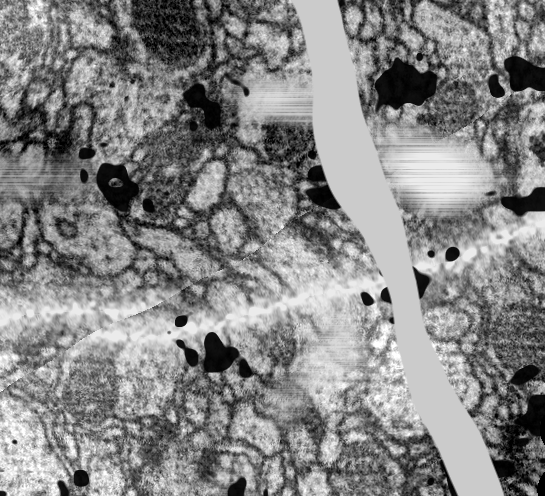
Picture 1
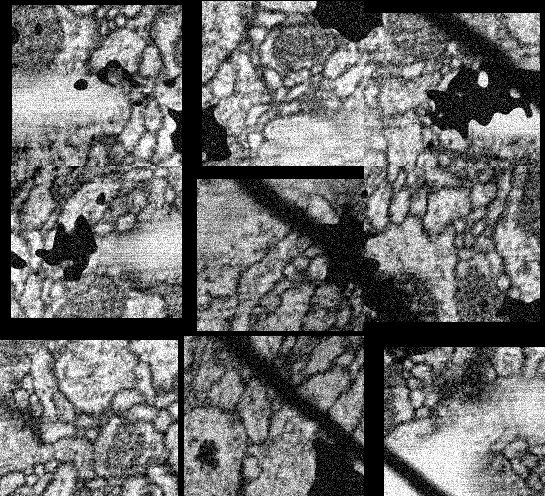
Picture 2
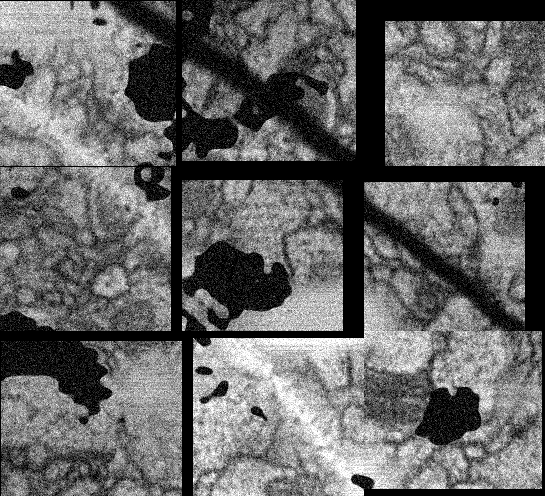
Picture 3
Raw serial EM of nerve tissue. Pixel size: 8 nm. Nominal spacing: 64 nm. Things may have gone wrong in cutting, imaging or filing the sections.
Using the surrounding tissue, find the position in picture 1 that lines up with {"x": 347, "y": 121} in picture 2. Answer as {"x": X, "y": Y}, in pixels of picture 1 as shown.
{"x": 367, "y": 316}

